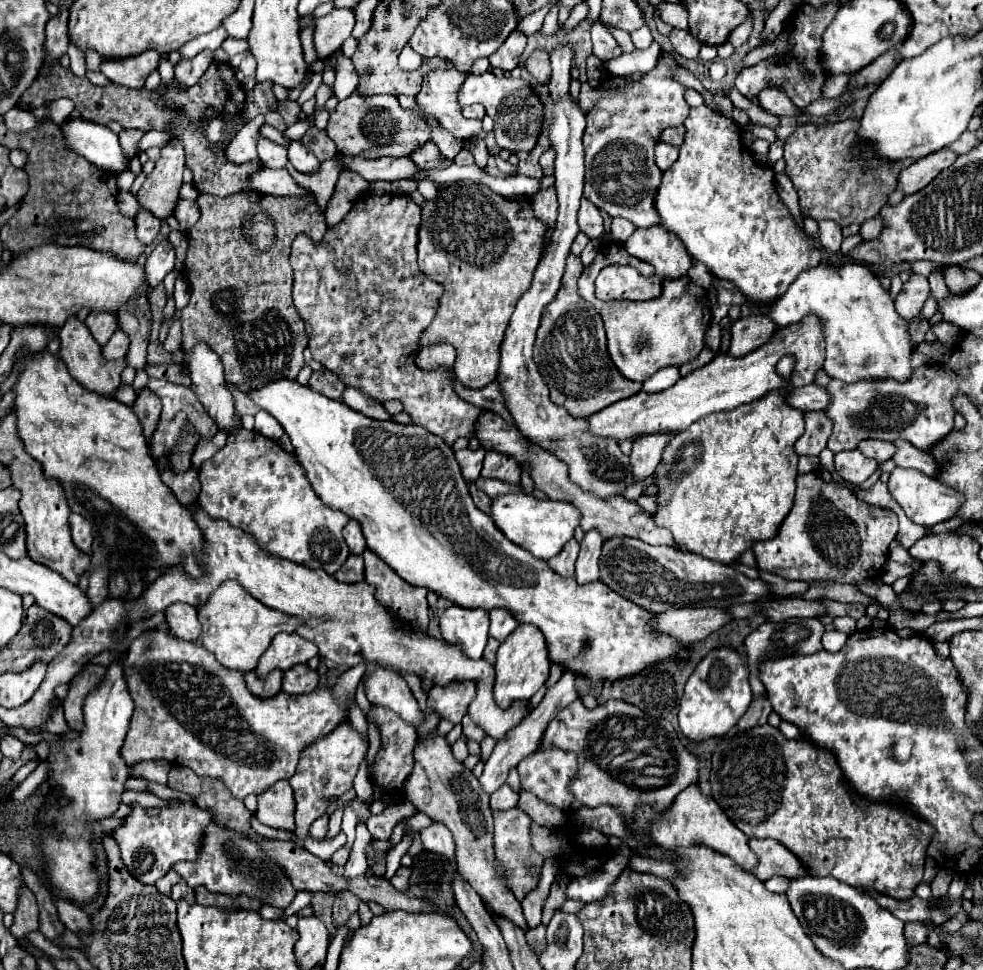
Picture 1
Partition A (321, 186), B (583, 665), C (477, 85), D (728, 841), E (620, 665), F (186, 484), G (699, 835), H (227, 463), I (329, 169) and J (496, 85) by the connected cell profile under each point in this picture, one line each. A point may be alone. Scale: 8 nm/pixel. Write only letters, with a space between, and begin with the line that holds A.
A I
B E
C J
D G
F
H

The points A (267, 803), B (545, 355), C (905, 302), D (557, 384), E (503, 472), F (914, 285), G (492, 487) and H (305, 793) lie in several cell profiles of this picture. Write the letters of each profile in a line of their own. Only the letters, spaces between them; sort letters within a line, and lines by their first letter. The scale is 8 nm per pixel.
A
B D
C F
E
G
H

